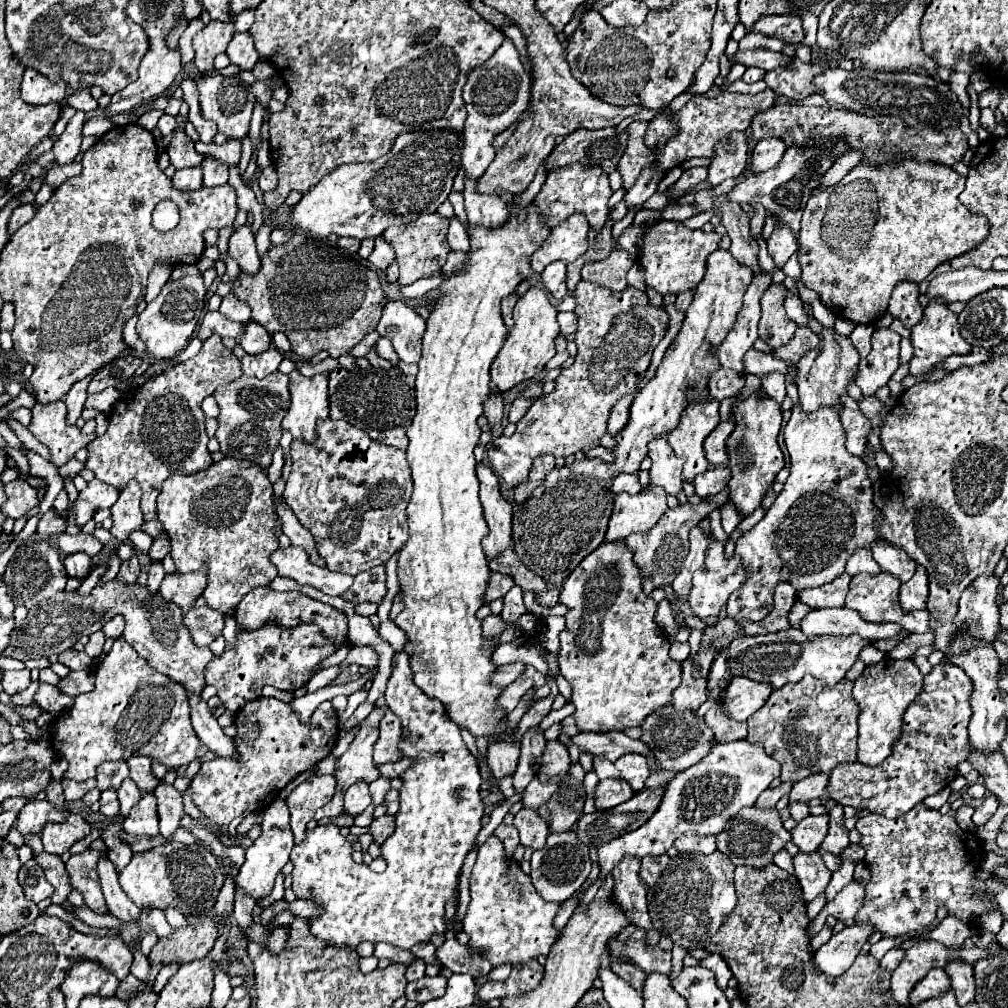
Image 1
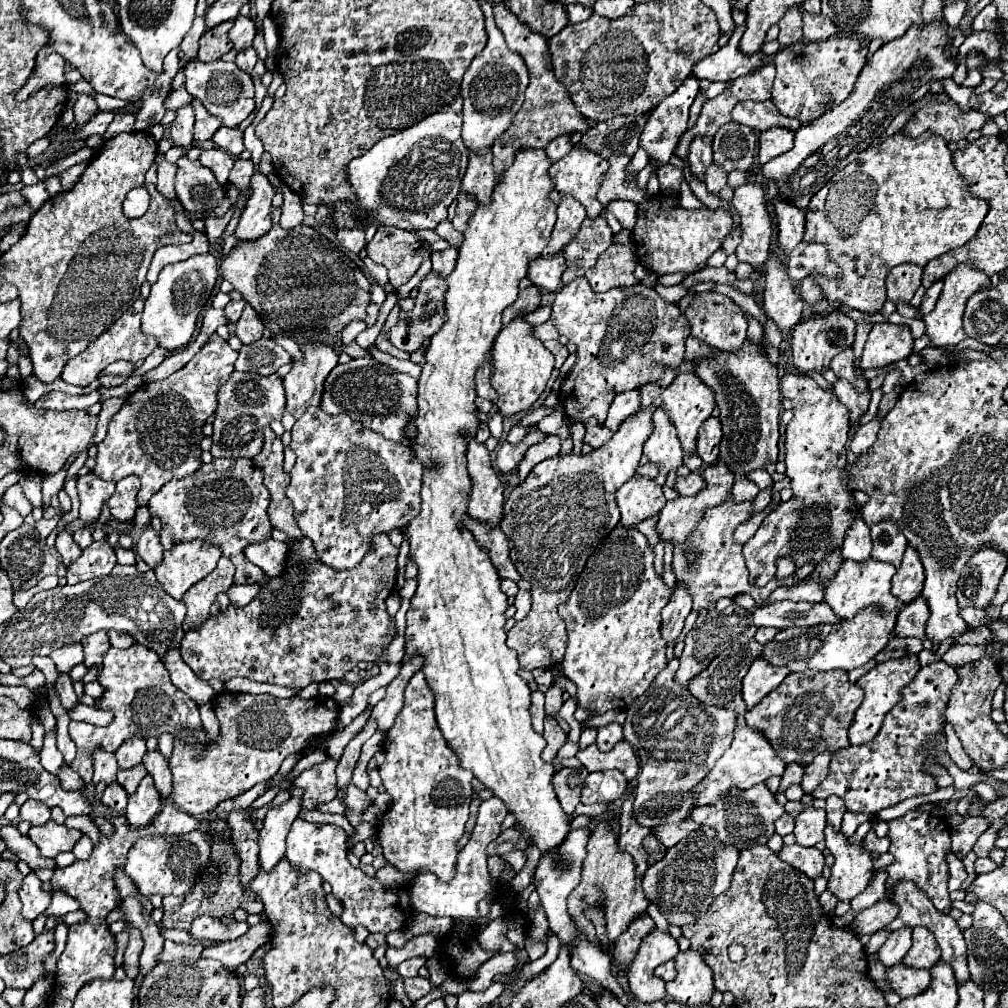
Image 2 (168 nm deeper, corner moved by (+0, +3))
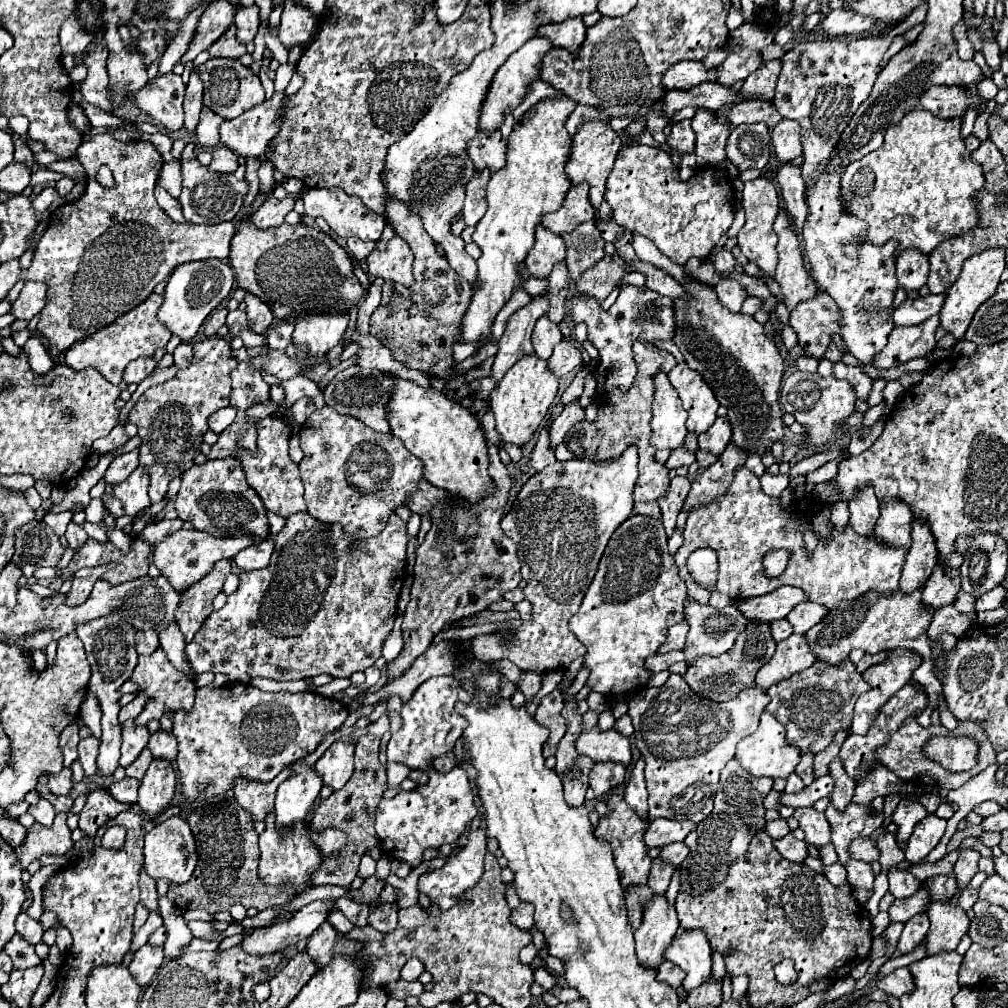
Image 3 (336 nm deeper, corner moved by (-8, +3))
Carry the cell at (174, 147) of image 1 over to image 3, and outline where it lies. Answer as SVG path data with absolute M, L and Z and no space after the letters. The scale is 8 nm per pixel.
M194 69L186 85L186 97L184 97L184 113L186 113L184 129L188 133L196 131L200 111L202 111L202 81L198 79L198 71Z

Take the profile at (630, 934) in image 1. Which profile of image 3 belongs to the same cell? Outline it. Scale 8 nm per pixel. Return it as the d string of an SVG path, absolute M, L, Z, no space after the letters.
M664 961L664 963L658 967L658 977L660 977L662 981L666 981L668 985L672 985L674 989L678 989L678 987L682 985L684 975L686 975L686 973L684 973L678 965L674 965L674 963L670 963L670 961Z

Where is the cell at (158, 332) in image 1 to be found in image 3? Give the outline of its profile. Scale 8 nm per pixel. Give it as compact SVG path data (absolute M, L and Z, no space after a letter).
M202 259L178 265L164 291L164 303L158 309L158 319L170 329L172 335L178 335L182 343L190 343L190 339L198 333L204 319L210 315L212 309L230 293L234 285L234 273L226 261L220 259Z

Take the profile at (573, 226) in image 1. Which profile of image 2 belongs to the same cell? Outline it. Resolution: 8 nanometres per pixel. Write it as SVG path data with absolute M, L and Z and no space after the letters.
M564 195L558 203L558 219L556 219L552 237L548 241L548 247L542 251L542 257L562 253L562 247L566 247L570 239L574 239L584 219L586 219L586 209L574 197Z

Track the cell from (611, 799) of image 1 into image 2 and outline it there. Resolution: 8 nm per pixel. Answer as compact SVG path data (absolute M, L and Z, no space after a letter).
M598 771L590 773L582 787L582 803L610 803L626 793L628 781L620 771Z

